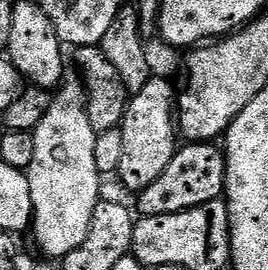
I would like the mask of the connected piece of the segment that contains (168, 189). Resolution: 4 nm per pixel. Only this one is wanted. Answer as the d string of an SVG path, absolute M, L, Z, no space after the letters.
M186 142L184 145L178 146L175 157L171 157L171 165L167 165L167 169L163 169L163 174L136 196L136 214L142 219L167 217L171 213L183 213L187 209L207 205L207 201L215 201L224 196L226 181L225 152L216 142Z

